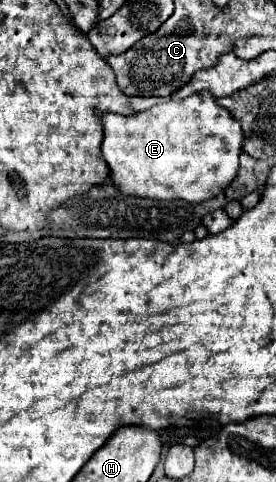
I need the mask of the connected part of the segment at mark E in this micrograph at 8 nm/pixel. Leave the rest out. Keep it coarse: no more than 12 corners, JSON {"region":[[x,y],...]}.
{"region":[[209,91],[103,115],[123,195],[199,203],[243,131]]}

